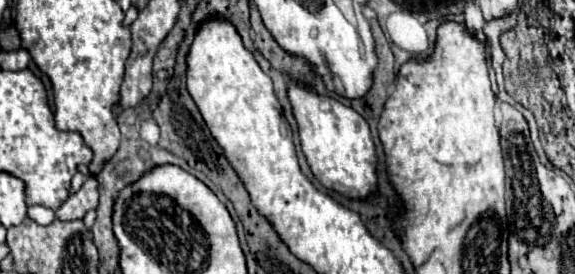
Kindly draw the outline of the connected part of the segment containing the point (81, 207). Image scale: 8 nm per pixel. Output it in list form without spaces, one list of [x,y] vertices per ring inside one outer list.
[[[91,175],[87,177],[87,181],[81,185],[81,189],[73,195],[69,195],[69,199],[55,211],[55,215],[61,221],[73,221],[73,219],[83,219],[87,211],[97,209],[99,205],[99,181]]]

